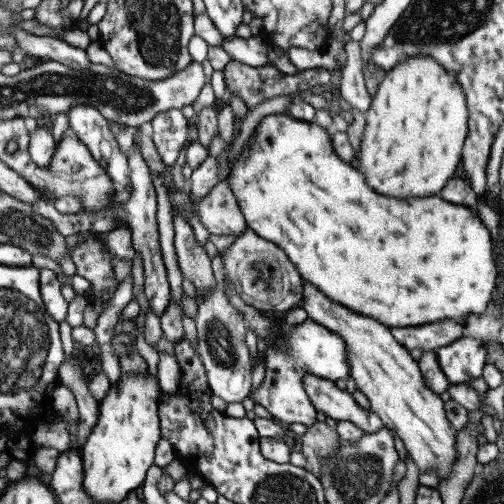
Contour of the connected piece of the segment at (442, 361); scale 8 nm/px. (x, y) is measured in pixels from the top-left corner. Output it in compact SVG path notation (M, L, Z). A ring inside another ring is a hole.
M461 336L447 344L447 346L434 349L434 353L440 371L451 385L466 383L471 378L479 377L482 374L482 368L485 364L488 364L483 339L473 338L472 336Z

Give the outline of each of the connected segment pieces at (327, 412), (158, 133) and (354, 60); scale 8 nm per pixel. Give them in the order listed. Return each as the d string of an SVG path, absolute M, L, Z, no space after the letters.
M306 372L302 378L304 391L315 411L335 421L349 421L365 433L381 429L380 419L370 410L362 410L355 404L351 393L335 387L334 382Z
M169 109L155 114L146 126L157 154L166 168L164 171L169 173L183 141L188 136L188 121L181 115L181 111Z
M349 40L344 45L345 64L340 70L339 97L362 113L369 108L372 97L367 92L361 63L359 43Z

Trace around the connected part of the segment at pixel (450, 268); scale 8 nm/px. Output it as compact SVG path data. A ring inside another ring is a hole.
M274 113L265 115L254 128L256 133L251 147L246 150L244 155L240 152L239 157L233 161L229 168L231 177L226 179L229 183L230 191L235 197L235 202L242 213L246 228L250 228L259 238L268 240L278 246L286 257L293 263L298 273L307 282L317 287L327 298L333 302L346 306L349 310L357 314L377 319L377 322L386 327L407 327L432 324L437 320L453 318L457 324L465 324L465 316L469 314L483 314L488 304L492 302L492 294L496 288L496 277L498 268L494 263L492 253L492 238L489 229L484 222L477 216L472 209L465 206L455 206L445 202L445 199L437 195L425 197L409 197L403 200L387 198L371 188L367 188L363 175L354 167L343 162L333 150L330 141L331 129L321 128L313 122L297 121L288 114Z

